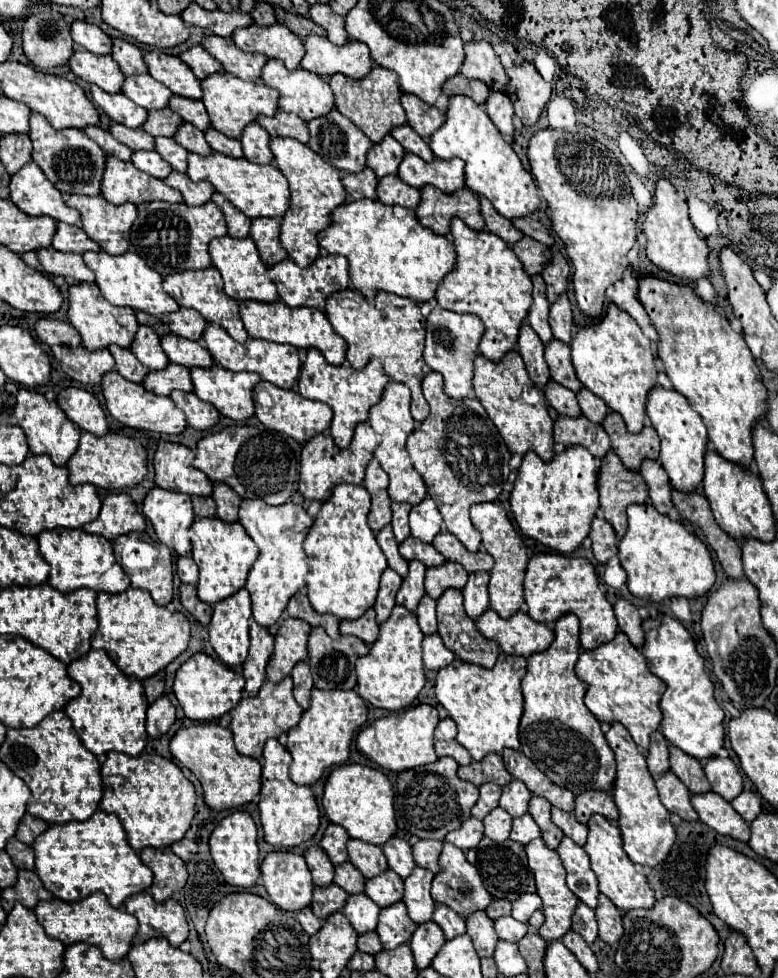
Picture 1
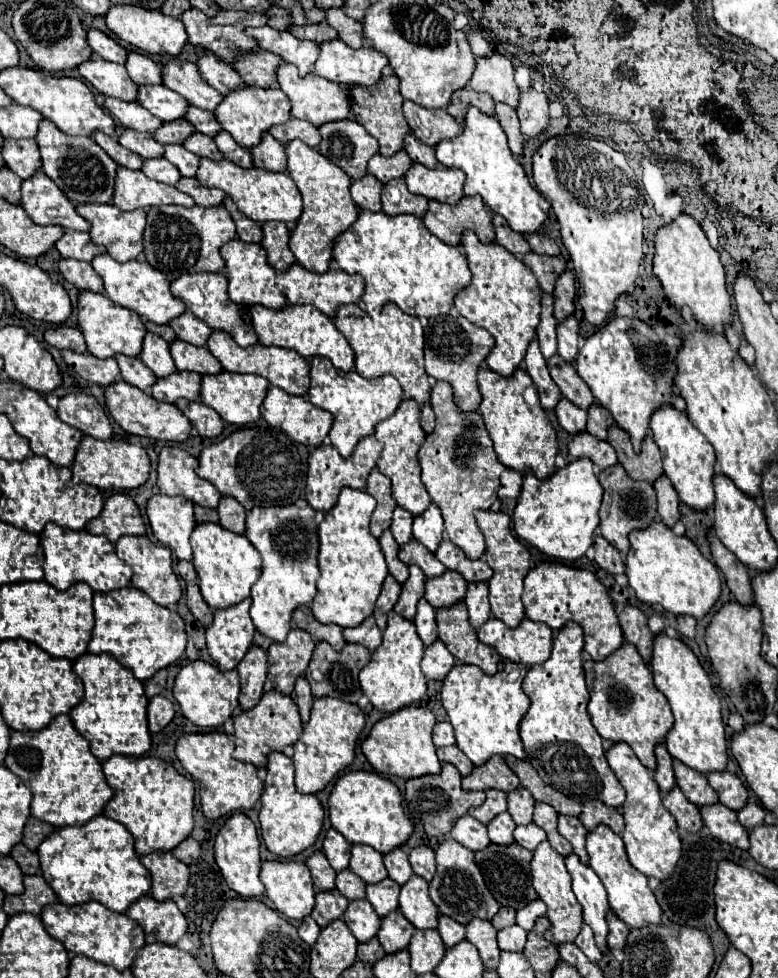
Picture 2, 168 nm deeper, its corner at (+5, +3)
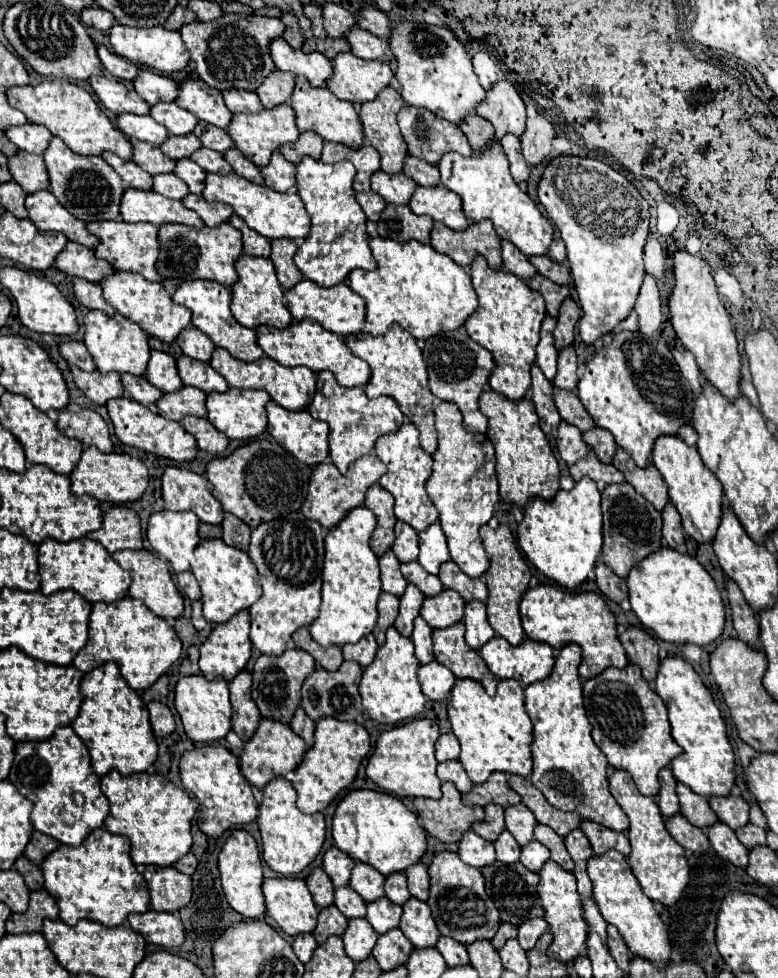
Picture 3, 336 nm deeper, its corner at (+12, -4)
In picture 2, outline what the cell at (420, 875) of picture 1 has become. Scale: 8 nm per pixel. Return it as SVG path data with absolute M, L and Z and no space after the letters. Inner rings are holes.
M412 876L400 892L400 912L418 930L428 930L438 926L438 908L428 896L428 882L420 876Z

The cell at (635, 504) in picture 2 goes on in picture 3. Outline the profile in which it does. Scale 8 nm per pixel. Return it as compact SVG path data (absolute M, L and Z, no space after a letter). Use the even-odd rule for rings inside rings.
M611 483L601 491L601 511L603 511L603 551L601 561L619 577L627 577L629 569L637 565L643 557L647 557L651 551L659 549L661 545L661 513L651 507L643 497L637 499L637 491L629 483Z

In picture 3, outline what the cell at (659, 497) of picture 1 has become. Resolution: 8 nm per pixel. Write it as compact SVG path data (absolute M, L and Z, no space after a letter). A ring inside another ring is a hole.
M667 503L661 511L663 515L663 539L669 547L677 549L685 543L685 535L681 529L681 517L677 513L677 509L673 507L673 503Z

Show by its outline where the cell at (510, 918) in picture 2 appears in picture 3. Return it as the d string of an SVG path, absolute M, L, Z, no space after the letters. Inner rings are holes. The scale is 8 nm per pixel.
M501 923L495 939L491 939L491 945L493 945L495 949L499 949L507 939L511 939L511 937L515 937L515 935L517 935L517 925L513 925L513 923Z

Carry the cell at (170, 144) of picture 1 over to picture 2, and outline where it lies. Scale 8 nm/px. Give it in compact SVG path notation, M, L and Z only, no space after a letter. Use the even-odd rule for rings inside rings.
M176 144L166 146L164 158L168 162L172 162L182 172L182 176L186 176L186 178L194 178L196 170L200 166L200 158L196 154L192 154L192 152L188 152L182 144L180 146L176 146Z

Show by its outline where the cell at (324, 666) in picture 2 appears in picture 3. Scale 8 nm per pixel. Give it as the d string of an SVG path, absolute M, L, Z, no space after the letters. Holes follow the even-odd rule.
M345 661L337 671L327 671L323 667L317 667L303 683L301 695L303 695L303 709L305 713L317 721L325 715L341 719L341 721L361 721L363 705L361 705L361 695L357 691L357 685L361 681L361 665Z

